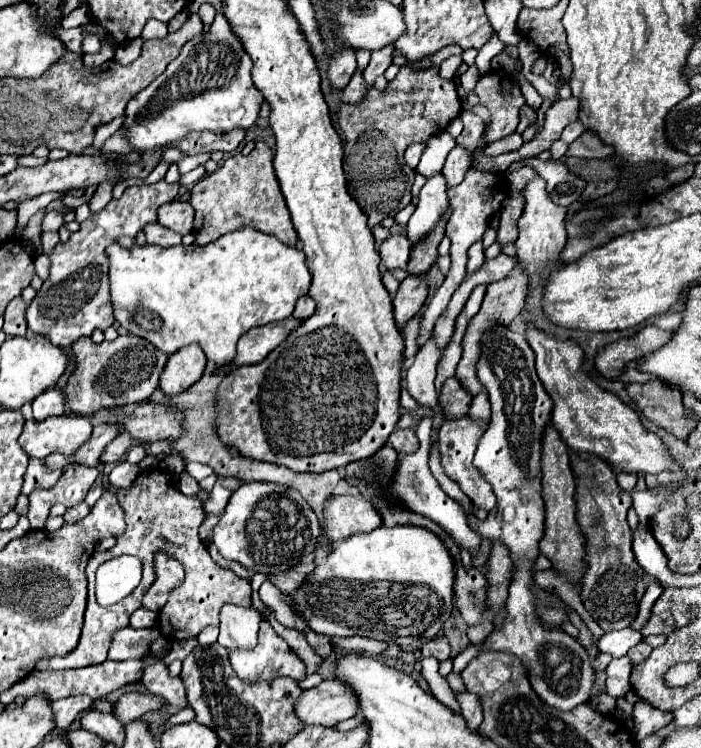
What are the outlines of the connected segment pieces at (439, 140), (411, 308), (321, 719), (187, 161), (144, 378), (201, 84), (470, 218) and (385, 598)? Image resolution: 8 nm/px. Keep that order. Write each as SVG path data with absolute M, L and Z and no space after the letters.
M446 131L432 135L426 141L426 149L422 153L422 159L416 167L416 171L424 177L432 177L432 175L440 173L442 167L444 167L444 159L446 159L446 155L450 153L452 147L454 147L454 139Z
M408 275L402 285L398 295L394 297L394 319L400 327L406 325L416 313L422 311L424 301L428 297L428 281L424 275Z
M334 679L322 681L298 697L294 711L304 725L336 727L340 721L356 715L356 695L344 683L336 683Z
M210 153L186 156L177 163L179 172L187 173L199 165L204 165L210 159L211 159Z
M120 335L116 341L102 341L100 345L82 339L72 345L72 351L76 355L76 371L66 385L66 403L76 415L92 415L100 409L118 409L150 399L168 361L166 353L136 335Z
M220 11L208 33L192 39L166 71L144 91L130 99L124 127L128 129L134 151L160 149L166 143L182 139L190 131L230 131L234 127L252 127L264 103L252 83L252 61L244 53L230 23Z
M468 169L468 175L466 179L448 189L448 199L452 201L452 215L450 215L450 221L448 221L448 227L446 227L446 235L450 237L452 241L452 267L442 283L442 287L434 293L430 305L426 307L426 311L422 313L422 323L420 323L420 333L418 333L418 339L416 339L416 345L418 349L430 339L432 335L432 327L436 323L436 319L444 313L444 309L448 307L448 301L454 293L454 289L460 285L460 281L464 279L466 275L466 261L468 261L468 247L472 243L476 243L476 239L482 239L492 215L496 211L500 211L502 207L502 201L508 193L508 183L504 181L504 177L500 175L492 175L492 173L482 173L482 171L476 171L476 169Z
M382 525L370 533L358 533L336 543L326 561L316 565L306 581L292 593L294 613L302 615L318 635L364 635L378 641L394 641L398 645L422 645L438 637L444 621L452 615L452 583L454 561L432 531L412 525L396 525L392 529Z

